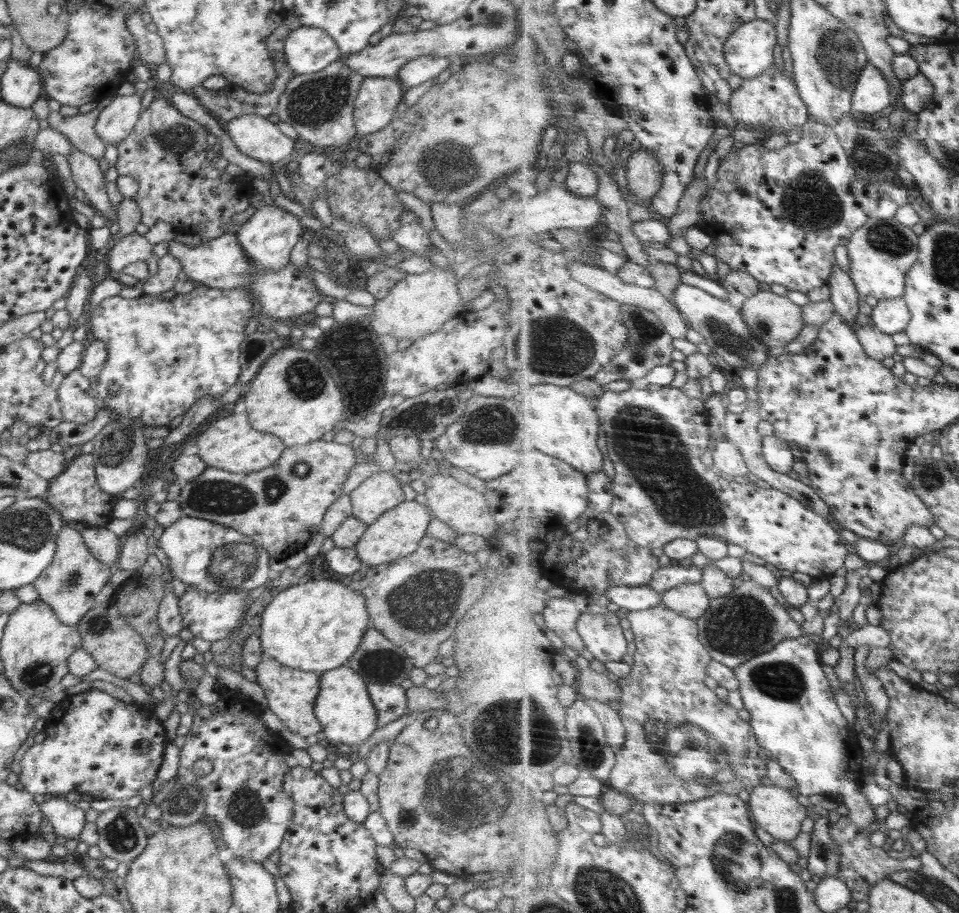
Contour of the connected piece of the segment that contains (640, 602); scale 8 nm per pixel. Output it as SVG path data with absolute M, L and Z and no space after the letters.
M650 585L617 586L608 590L606 594L615 608L622 607L630 611L646 610L663 602L663 594L656 592Z

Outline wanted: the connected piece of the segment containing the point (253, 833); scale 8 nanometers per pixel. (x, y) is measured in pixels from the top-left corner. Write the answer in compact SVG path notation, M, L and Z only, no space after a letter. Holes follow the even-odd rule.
M218 689L220 699L215 705L203 705L193 713L193 723L185 735L185 743L180 750L180 767L177 771L177 784L194 784L199 787L206 803L205 814L220 828L224 844L241 861L257 862L262 865L282 842L287 831L287 822L292 818L294 803L283 789L283 778L289 769L285 762L288 748L280 738L269 730L262 720L262 709L247 696L237 690ZM197 760L212 763L212 771L204 777L197 777L192 768Z

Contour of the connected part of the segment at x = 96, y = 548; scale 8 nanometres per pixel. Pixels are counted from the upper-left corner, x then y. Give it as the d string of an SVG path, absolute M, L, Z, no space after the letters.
M87 527L80 531L80 534L94 558L97 558L102 564L115 567L121 543L118 536L106 527Z

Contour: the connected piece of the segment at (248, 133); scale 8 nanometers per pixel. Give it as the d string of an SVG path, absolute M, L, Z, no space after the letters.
M237 116L223 126L239 152L262 164L276 168L294 152L295 142L266 117Z

